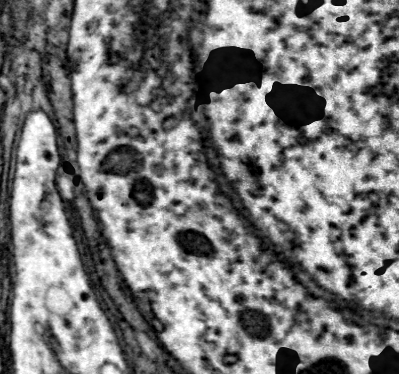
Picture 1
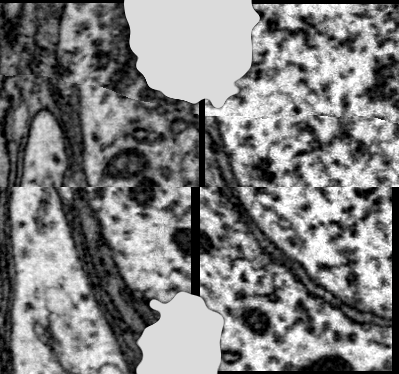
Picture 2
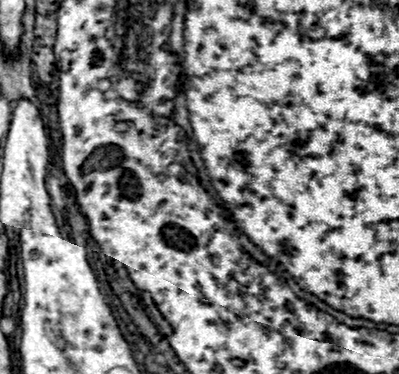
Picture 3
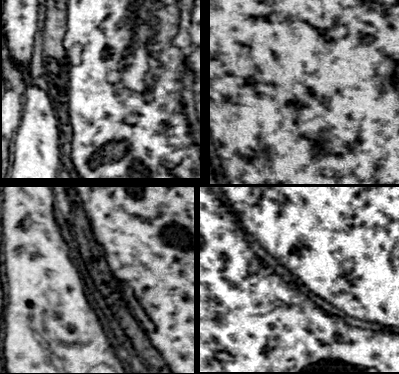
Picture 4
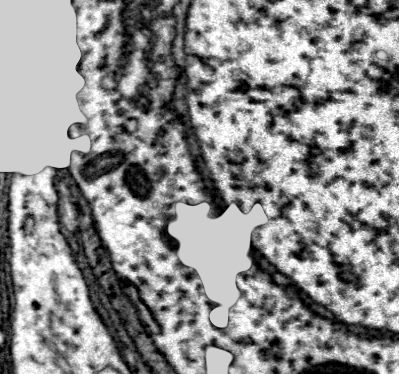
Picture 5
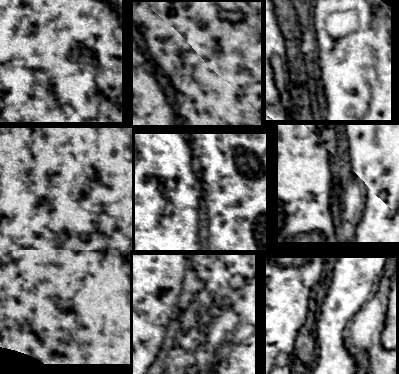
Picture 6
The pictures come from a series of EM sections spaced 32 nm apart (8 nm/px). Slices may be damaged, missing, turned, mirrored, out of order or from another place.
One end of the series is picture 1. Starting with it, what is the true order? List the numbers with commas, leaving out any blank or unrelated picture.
1, 2, 3, 4, 5, 6

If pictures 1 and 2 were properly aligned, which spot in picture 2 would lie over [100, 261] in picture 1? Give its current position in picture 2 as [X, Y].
[100, 262]

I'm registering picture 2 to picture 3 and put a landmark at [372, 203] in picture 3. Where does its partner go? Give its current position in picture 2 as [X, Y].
[383, 202]

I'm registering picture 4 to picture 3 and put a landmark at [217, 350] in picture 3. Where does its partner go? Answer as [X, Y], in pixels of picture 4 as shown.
[207, 346]

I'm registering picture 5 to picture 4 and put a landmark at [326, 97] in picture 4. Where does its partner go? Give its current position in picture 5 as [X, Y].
[316, 101]

